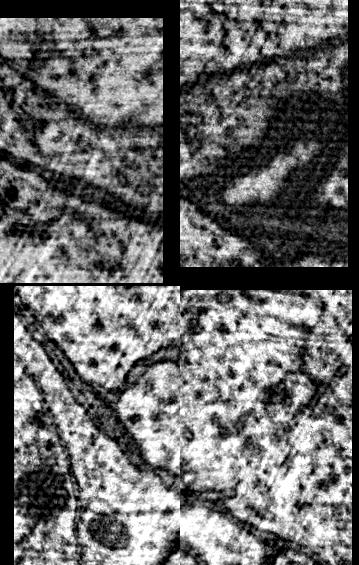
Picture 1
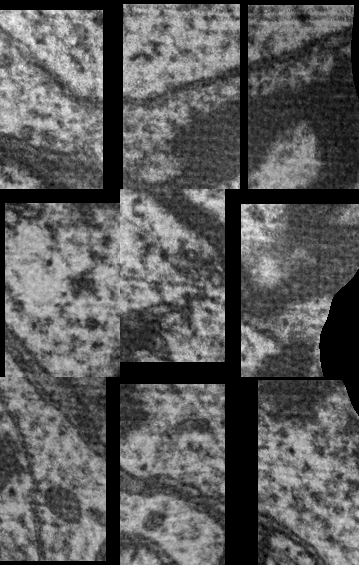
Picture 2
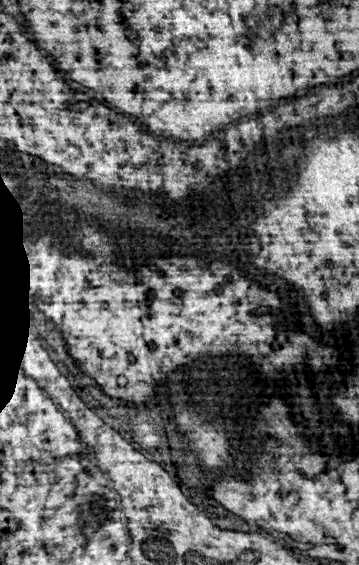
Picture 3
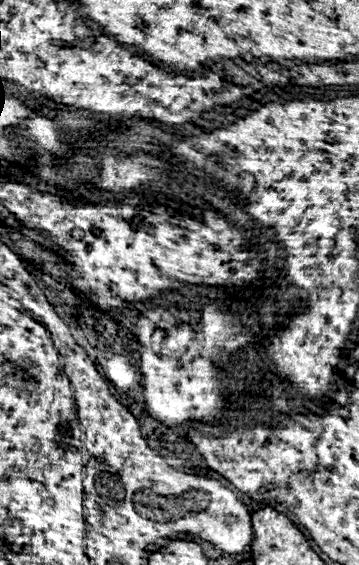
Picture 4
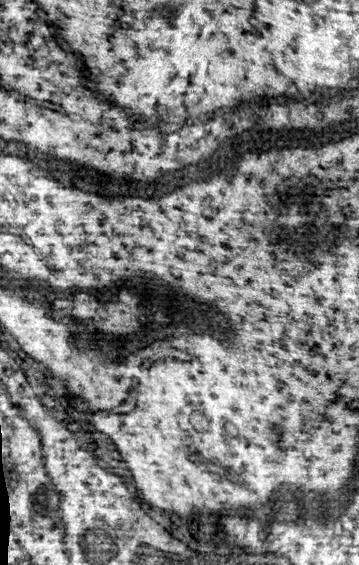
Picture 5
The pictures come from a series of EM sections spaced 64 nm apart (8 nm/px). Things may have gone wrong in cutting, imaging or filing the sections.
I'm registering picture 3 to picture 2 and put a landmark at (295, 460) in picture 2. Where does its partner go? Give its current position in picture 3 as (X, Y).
(351, 498)

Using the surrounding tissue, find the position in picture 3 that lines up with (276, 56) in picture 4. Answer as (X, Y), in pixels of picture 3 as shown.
(264, 97)

